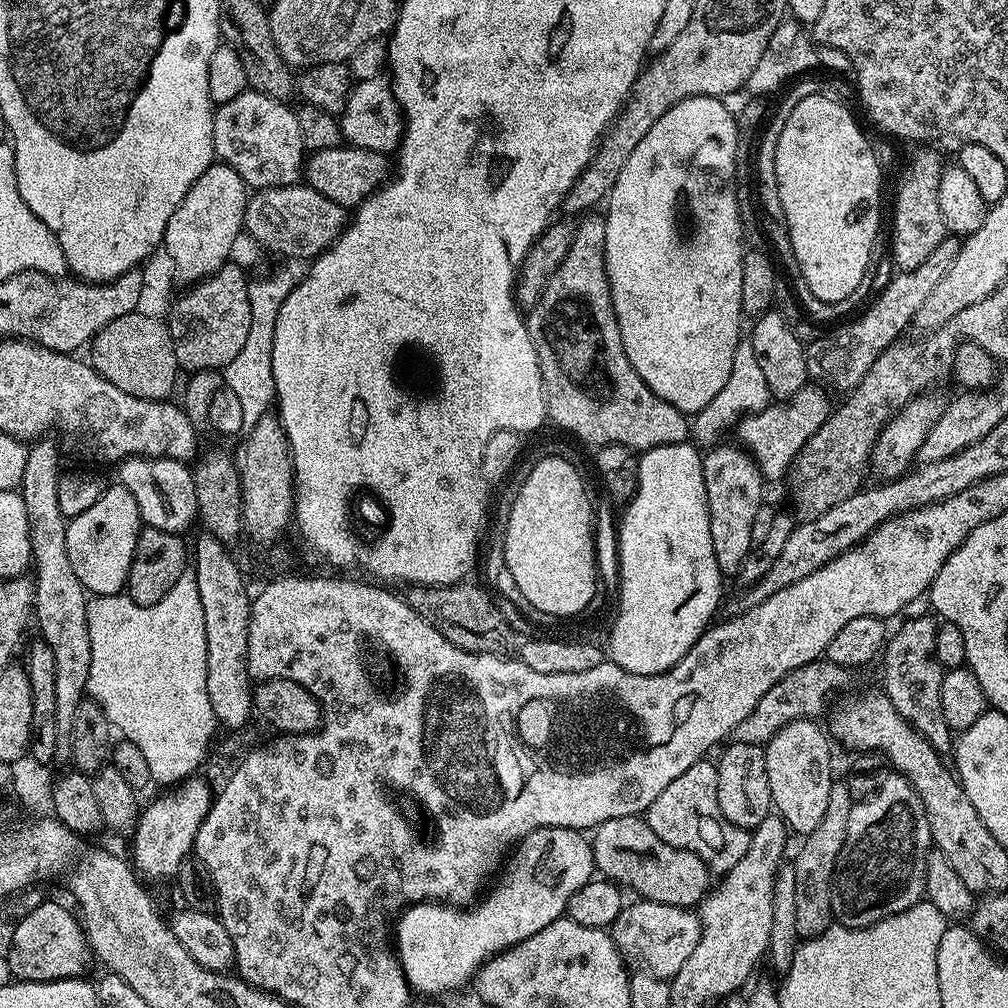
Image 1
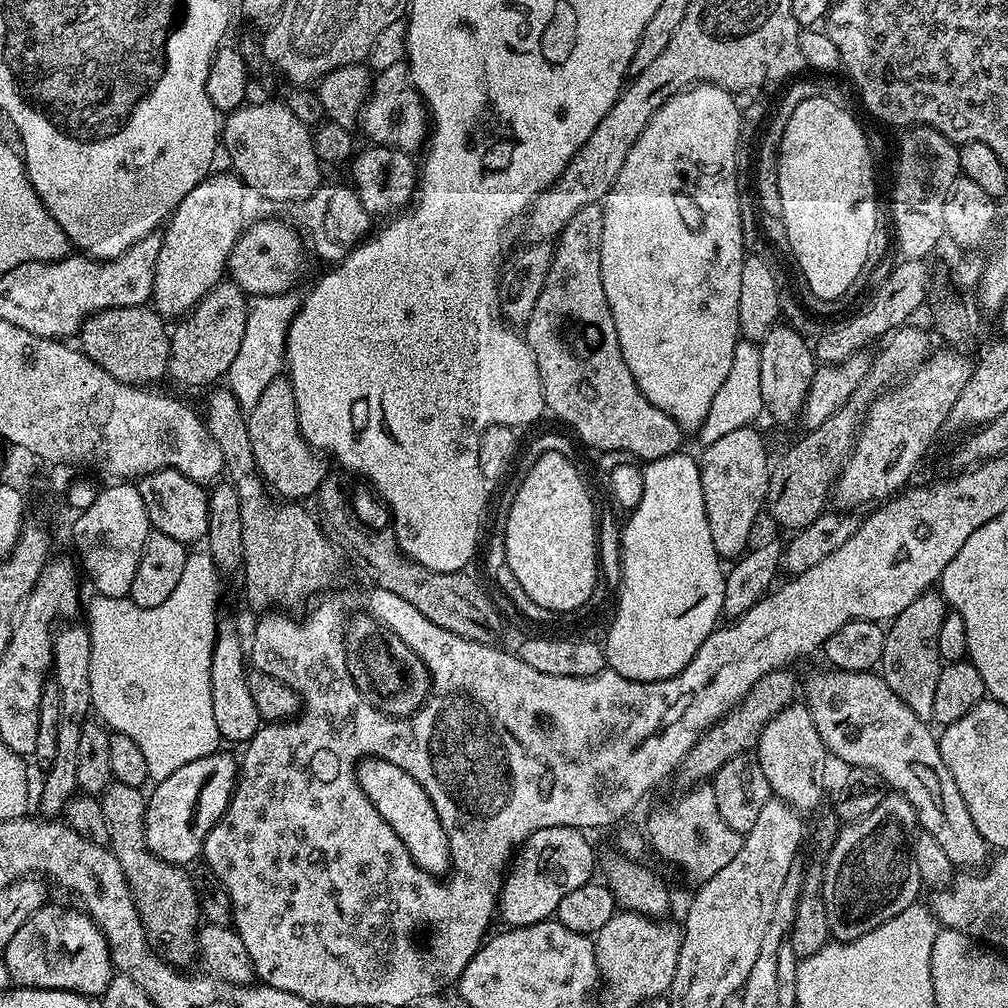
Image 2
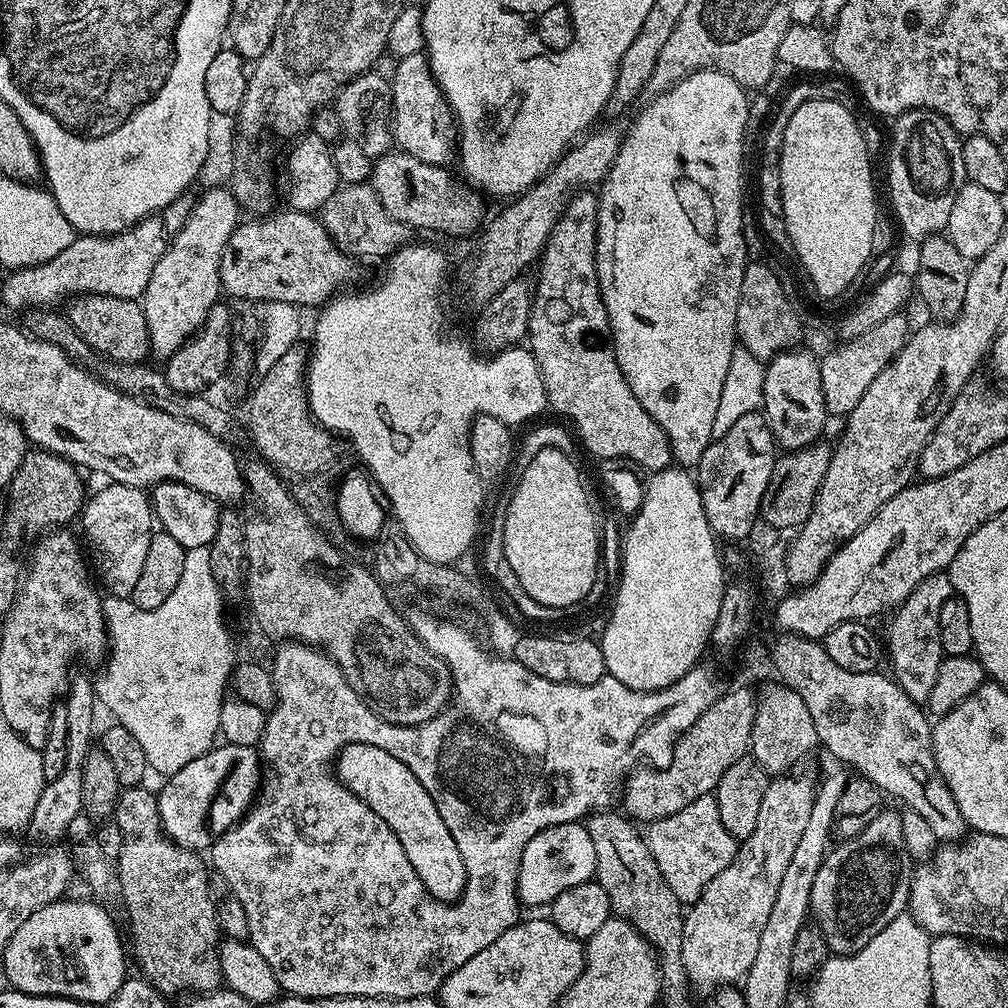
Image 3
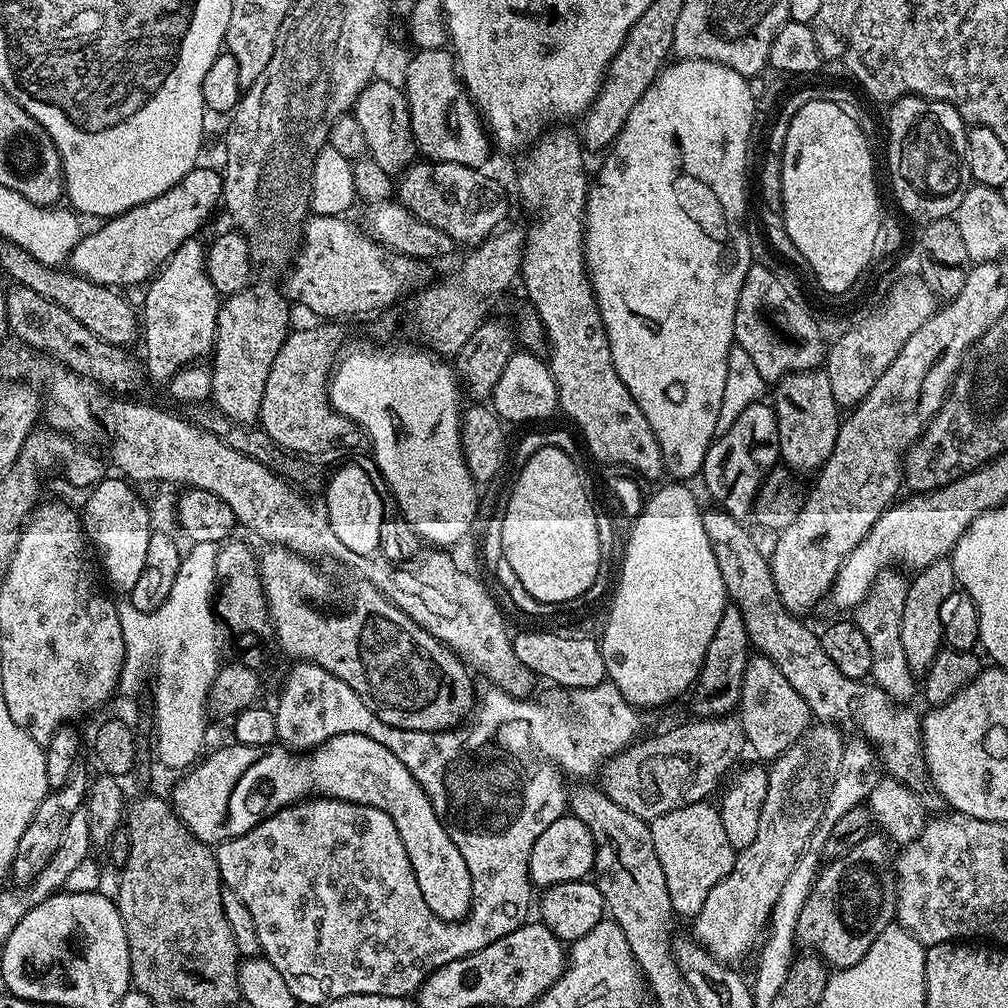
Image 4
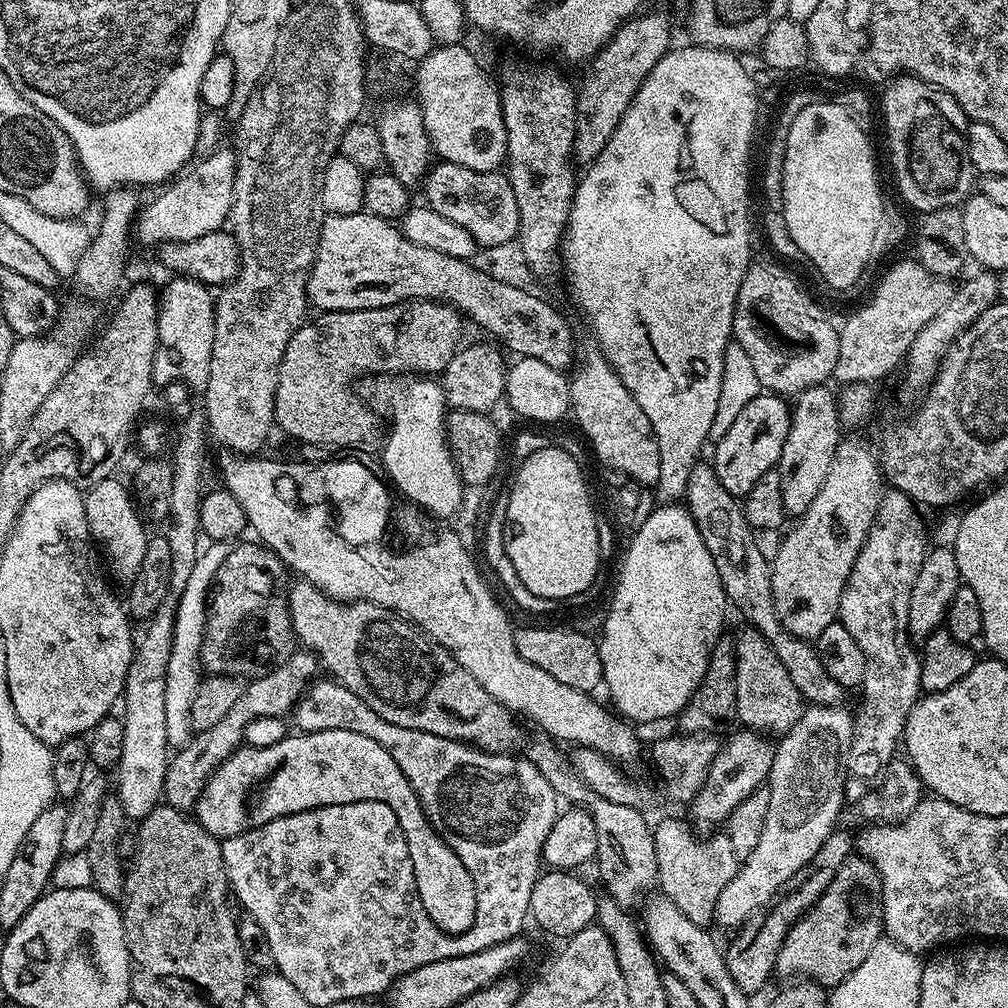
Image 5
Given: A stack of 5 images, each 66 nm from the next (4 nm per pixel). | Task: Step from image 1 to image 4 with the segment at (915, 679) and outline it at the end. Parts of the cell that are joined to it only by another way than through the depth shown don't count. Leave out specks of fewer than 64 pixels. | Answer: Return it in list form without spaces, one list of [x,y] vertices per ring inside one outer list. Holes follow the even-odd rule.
[[[945,558],[938,562],[930,562],[930,566],[919,569],[911,577],[908,593],[906,594],[906,606],[902,606],[902,651],[906,654],[906,662],[913,674],[927,672],[930,662],[940,653],[944,635],[942,634],[942,618],[938,614],[942,611],[942,602],[950,598],[950,594],[957,591],[956,575],[951,559]]]

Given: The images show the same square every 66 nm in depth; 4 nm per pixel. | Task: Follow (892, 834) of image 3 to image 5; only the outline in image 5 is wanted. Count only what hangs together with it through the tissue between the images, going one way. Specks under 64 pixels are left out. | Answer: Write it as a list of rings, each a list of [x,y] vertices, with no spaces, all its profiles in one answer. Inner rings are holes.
[[[850,858],[834,874],[830,886],[818,898],[813,908],[808,909],[797,920],[796,925],[786,934],[782,942],[782,950],[778,950],[775,975],[784,978],[807,978],[824,985],[831,990],[841,984],[858,966],[862,966],[866,954],[874,950],[874,946],[882,938],[884,931],[884,902],[880,898],[880,875],[869,860]]]

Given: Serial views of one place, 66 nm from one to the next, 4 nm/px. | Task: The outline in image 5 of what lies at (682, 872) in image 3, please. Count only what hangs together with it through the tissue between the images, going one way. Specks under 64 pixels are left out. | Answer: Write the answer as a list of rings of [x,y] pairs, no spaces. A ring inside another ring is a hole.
[[[664,820],[660,825],[655,825],[652,837],[658,862],[656,879],[659,891],[670,898],[670,902],[674,902],[674,906],[678,906],[678,910],[690,918],[690,922],[708,926],[716,918],[718,894],[726,890],[726,885],[734,878],[742,860],[734,846],[730,846],[727,834],[699,840],[688,829],[689,821],[685,820]]]

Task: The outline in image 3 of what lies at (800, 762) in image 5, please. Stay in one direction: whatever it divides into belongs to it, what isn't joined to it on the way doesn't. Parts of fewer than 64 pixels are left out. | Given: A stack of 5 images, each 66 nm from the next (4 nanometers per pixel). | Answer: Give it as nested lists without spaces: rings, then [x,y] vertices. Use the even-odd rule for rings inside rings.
[[[780,774],[769,783],[766,794],[762,794],[762,806],[758,809],[758,826],[754,826],[754,834],[750,834],[748,840],[739,841],[732,864],[726,866],[722,874],[715,876],[687,909],[682,938],[682,966],[693,989],[701,988],[707,994],[712,994],[721,986],[732,986],[743,981],[758,954],[758,937],[766,926],[774,898],[778,898],[782,874],[802,839],[816,797],[814,784],[806,777],[796,775]]]

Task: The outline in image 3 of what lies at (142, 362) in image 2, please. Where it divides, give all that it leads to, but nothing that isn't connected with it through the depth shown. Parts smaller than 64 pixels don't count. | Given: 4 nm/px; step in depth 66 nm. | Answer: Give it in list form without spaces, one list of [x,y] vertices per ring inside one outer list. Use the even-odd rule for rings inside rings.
[[[102,294],[79,295],[67,305],[67,308],[66,317],[73,330],[105,361],[128,364],[141,363],[149,359],[152,351],[150,330],[146,326],[144,305],[140,300],[110,298]]]

